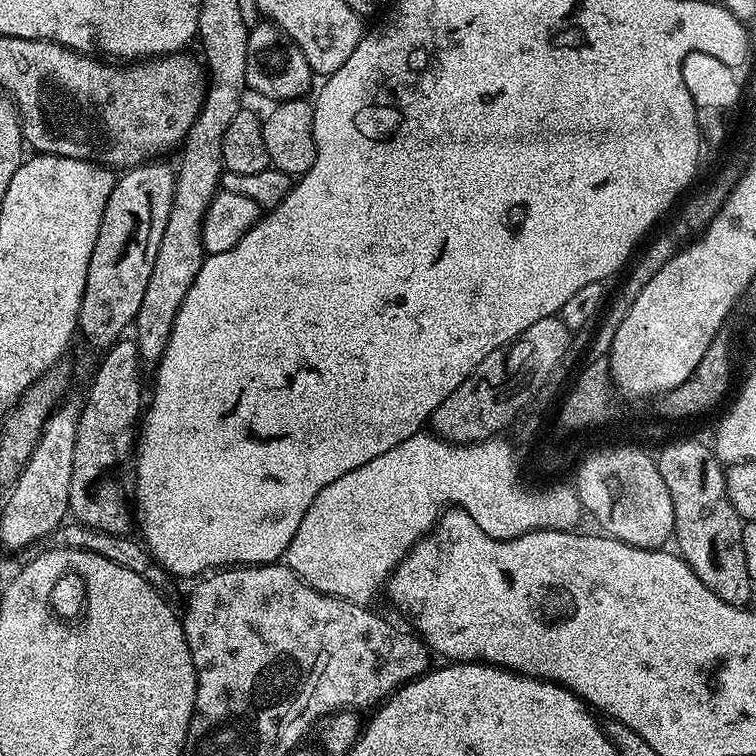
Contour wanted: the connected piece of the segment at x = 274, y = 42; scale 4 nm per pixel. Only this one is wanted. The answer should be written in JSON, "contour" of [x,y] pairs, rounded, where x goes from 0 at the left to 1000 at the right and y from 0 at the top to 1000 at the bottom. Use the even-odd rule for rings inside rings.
{"contour":[[[340,29],[328,38],[328,85],[324,93],[327,115],[341,126],[351,127],[358,135],[373,132],[396,132],[406,128],[414,120],[413,89],[405,82],[399,66],[388,58],[364,32]],[[413,116],[413,118],[411,118]]]}

